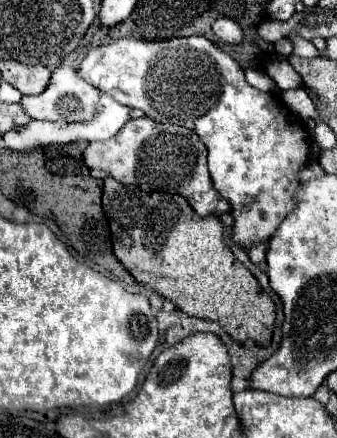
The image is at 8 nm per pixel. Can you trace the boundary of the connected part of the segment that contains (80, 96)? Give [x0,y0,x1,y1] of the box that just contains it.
[22,64,100,122]

